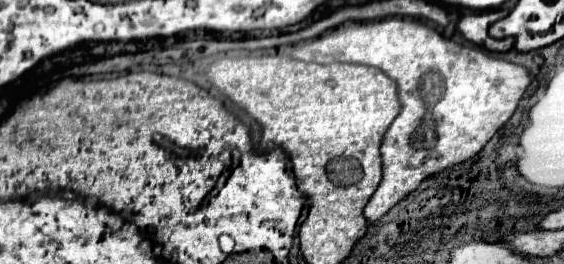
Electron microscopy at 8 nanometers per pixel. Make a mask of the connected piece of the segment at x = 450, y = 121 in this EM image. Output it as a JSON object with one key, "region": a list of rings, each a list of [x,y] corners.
{"region":[[[396,17],[382,19],[382,21],[368,21],[368,23],[344,23],[338,29],[320,35],[318,39],[294,45],[294,57],[304,61],[314,61],[320,65],[328,65],[334,61],[372,65],[382,69],[390,79],[398,83],[402,111],[384,135],[384,143],[380,149],[384,159],[384,179],[364,209],[364,217],[370,223],[382,219],[408,193],[418,189],[418,185],[424,179],[438,175],[444,169],[450,169],[454,165],[460,165],[470,157],[474,157],[476,153],[480,153],[482,147],[492,139],[492,135],[508,123],[526,87],[530,85],[530,75],[526,67],[508,63],[504,59],[494,59],[480,49],[446,41],[432,27],[424,23],[416,23],[410,19],[396,19]]]}

